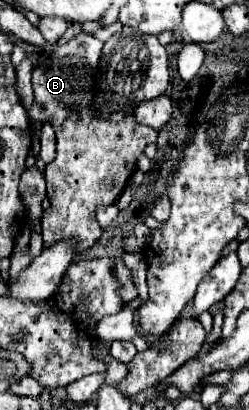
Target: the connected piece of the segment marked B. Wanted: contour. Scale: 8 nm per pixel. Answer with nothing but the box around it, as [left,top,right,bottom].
[28,33,158,251]

